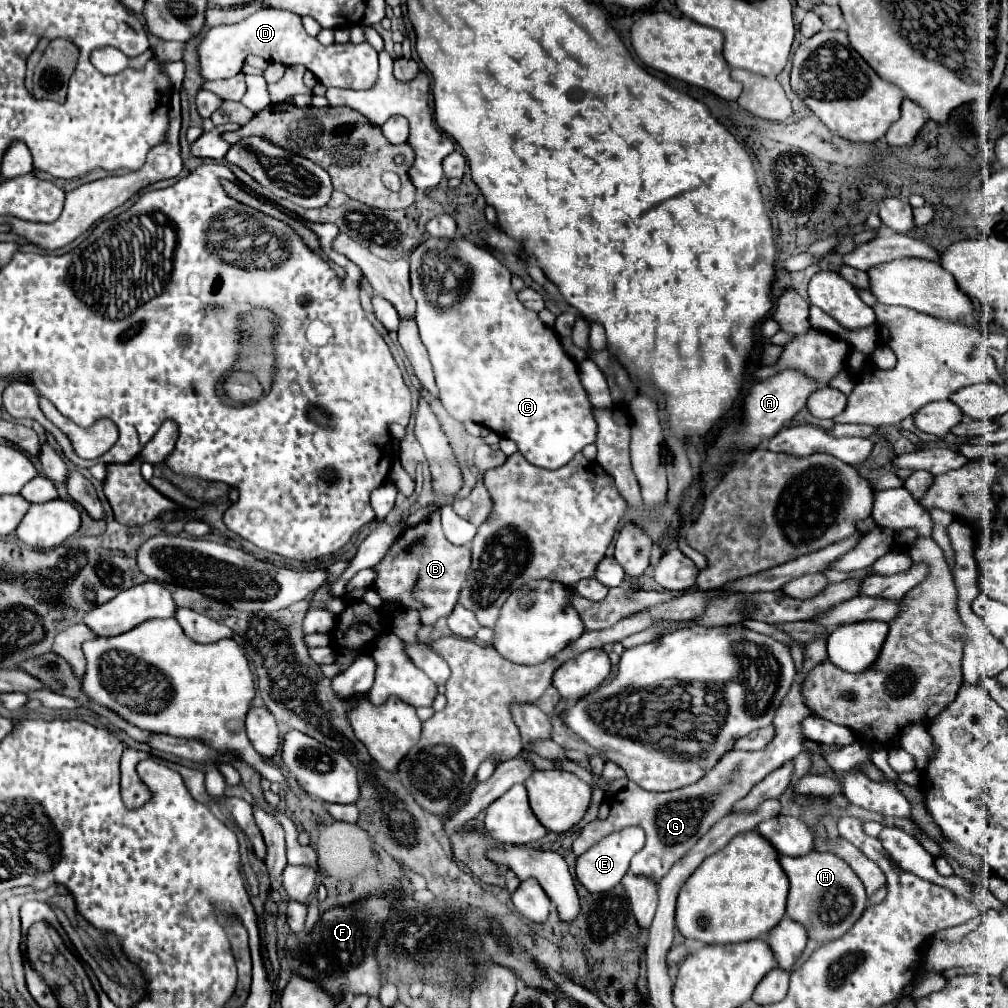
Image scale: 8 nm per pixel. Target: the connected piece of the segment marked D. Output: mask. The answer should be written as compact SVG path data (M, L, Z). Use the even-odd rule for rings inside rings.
M261 8L253 16L237 24L223 24L211 28L197 50L201 62L201 76L205 80L231 78L239 74L241 62L249 54L285 66L301 64L307 70L311 70L315 78L327 88L353 88L353 90L373 88L377 84L377 72L379 72L377 50L369 42L323 46L316 37L309 36L305 32L301 16L289 10L273 10L273 8Z

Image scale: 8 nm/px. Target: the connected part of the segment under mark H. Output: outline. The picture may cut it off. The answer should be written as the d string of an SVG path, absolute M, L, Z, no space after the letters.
M809 852L799 858L781 856L781 868L789 878L787 916L805 926L809 940L829 942L841 938L863 914L867 894L857 874L831 852Z

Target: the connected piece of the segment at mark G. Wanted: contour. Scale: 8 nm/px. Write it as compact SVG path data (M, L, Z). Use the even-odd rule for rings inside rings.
M825 638L809 642L805 654L807 654L807 660L803 664L803 672L797 676L797 680L793 684L793 690L787 694L787 698L783 700L783 706L775 714L773 724L775 724L777 734L765 746L765 750L757 750L757 752L731 750L699 782L695 782L691 786L685 786L685 788L679 788L679 790L671 790L671 792L649 792L649 790L643 790L641 786L637 786L635 782L629 782L629 786L625 790L619 790L617 794L613 794L609 818L605 818L605 820L597 818L597 820L589 822L579 832L579 836L573 842L573 852L583 854L589 846L599 842L607 834L619 832L619 830L623 830L627 826L641 826L645 830L647 842L633 856L631 870L633 870L633 874L643 874L643 876L651 876L653 880L661 880L669 872L669 868L681 856L685 856L695 846L695 842L715 822L719 822L723 816L727 816L727 812L731 812L735 802L745 798L749 794L749 790L757 782L761 782L769 772L779 768L783 762L793 760L803 750L803 746L801 746L803 734L799 730L799 722L805 716L809 716L811 710L803 704L801 682L803 682L803 676L811 670L811 666L815 666L815 664L819 664L819 660L827 658Z

